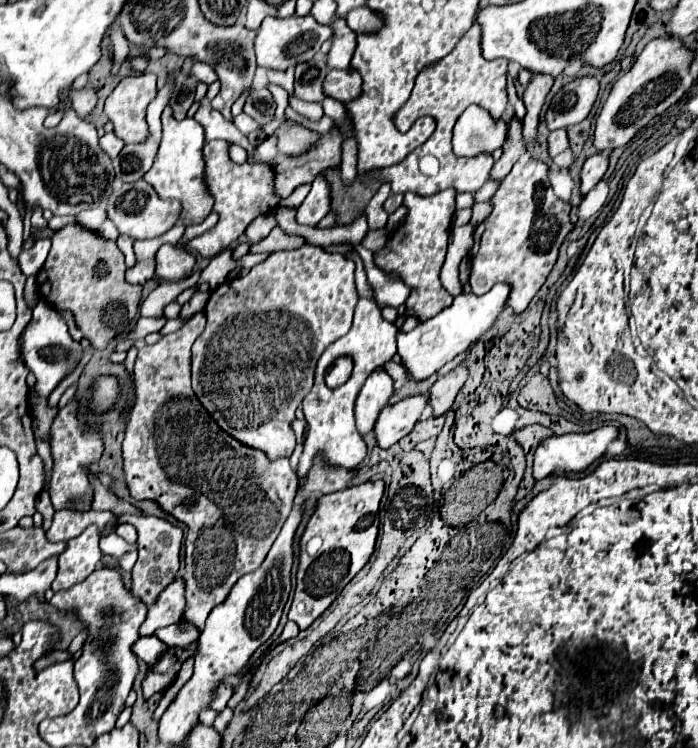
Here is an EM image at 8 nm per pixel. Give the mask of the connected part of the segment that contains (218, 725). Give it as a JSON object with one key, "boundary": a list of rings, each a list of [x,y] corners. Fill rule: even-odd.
{"boundary":[[[224,708],[218,716],[216,716],[216,722],[214,722],[214,728],[218,730],[218,732],[226,732],[226,728],[228,728],[228,724],[230,724],[230,720],[232,720],[232,708]]]}

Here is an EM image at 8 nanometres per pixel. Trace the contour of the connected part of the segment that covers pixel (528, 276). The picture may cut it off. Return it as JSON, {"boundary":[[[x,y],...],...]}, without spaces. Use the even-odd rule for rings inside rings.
{"boundary":[[[528,160],[528,162],[516,162],[512,172],[502,180],[498,192],[494,194],[492,212],[490,216],[476,226],[474,230],[474,246],[470,250],[471,272],[469,284],[472,293],[477,296],[485,294],[496,282],[512,282],[512,302],[508,304],[514,312],[524,312],[530,300],[536,296],[536,292],[546,282],[548,274],[552,272],[558,250],[564,242],[564,238],[572,232],[574,222],[570,220],[572,206],[562,202],[548,180],[548,166],[540,160]]]}

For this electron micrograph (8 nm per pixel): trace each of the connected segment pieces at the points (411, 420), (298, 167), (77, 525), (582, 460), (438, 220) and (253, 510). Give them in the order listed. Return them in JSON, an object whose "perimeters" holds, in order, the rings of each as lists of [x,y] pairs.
{"perimeters":[[[[418,394],[404,398],[380,412],[376,422],[376,440],[380,448],[390,448],[400,438],[404,438],[418,422],[420,414],[428,406],[428,394]]],[[[336,128],[334,132],[324,134],[322,140],[320,140],[320,144],[318,144],[314,150],[310,150],[308,154],[302,154],[302,156],[298,156],[298,158],[290,158],[290,156],[284,156],[284,154],[280,154],[280,152],[276,150],[274,138],[266,138],[266,140],[256,148],[254,156],[250,156],[250,160],[254,160],[254,162],[266,162],[266,164],[270,164],[270,166],[276,170],[276,192],[280,192],[280,198],[286,198],[286,196],[292,194],[292,190],[294,190],[296,186],[306,184],[306,182],[312,182],[318,172],[324,172],[326,168],[338,166],[338,164],[340,164],[340,156],[342,156],[340,144],[342,144],[342,134],[340,134],[340,130]]],[[[58,510],[54,514],[52,526],[48,530],[48,540],[50,542],[66,542],[66,540],[82,534],[90,524],[96,524],[100,530],[104,530],[108,524],[112,524],[112,520],[116,520],[116,516],[112,512]]],[[[602,426],[602,428],[586,432],[586,434],[562,434],[562,436],[548,438],[536,448],[534,478],[542,480],[542,478],[552,476],[552,474],[578,474],[578,472],[584,472],[598,458],[604,456],[608,444],[614,438],[618,438],[618,428],[614,428],[614,426]]],[[[448,188],[434,196],[416,196],[416,194],[404,194],[404,206],[408,208],[406,222],[394,232],[394,236],[388,240],[386,248],[374,254],[374,260],[378,268],[382,270],[394,270],[400,274],[402,282],[412,288],[412,294],[406,302],[408,314],[420,316],[420,320],[428,320],[436,316],[448,302],[452,302],[452,294],[444,290],[440,284],[438,272],[444,262],[446,246],[448,246],[448,234],[452,228],[452,216],[456,210],[456,190]]],[[[206,312],[194,314],[178,332],[164,336],[154,346],[142,346],[138,350],[134,362],[134,380],[136,380],[136,406],[130,414],[130,422],[126,428],[126,438],[122,444],[124,452],[124,472],[132,498],[136,500],[156,500],[168,514],[176,520],[186,522],[190,526],[186,534],[186,572],[184,580],[188,582],[188,606],[184,610],[182,620],[190,620],[200,630],[204,628],[204,620],[208,612],[220,604],[234,582],[246,574],[254,572],[262,566],[270,546],[280,534],[282,524],[292,512],[298,478],[292,472],[288,458],[266,458],[260,450],[250,450],[250,446],[242,446],[236,438],[230,438],[206,408],[200,404],[190,386],[190,356],[194,340],[206,328]]]]}

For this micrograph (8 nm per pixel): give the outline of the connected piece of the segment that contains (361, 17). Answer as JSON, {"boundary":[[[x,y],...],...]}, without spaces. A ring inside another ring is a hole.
{"boundary":[[[354,8],[348,16],[346,16],[348,26],[356,32],[356,34],[374,34],[376,26],[382,24],[382,18],[370,8]]]}

